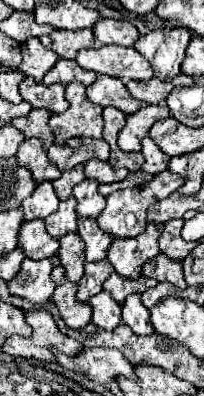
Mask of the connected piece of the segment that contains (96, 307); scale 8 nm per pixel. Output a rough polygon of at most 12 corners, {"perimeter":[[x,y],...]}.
{"perimeter":[[102,290],[88,300],[92,322],[114,330],[120,324],[120,304]]}

